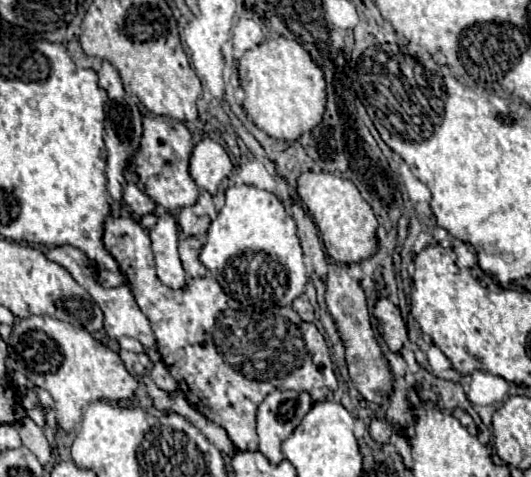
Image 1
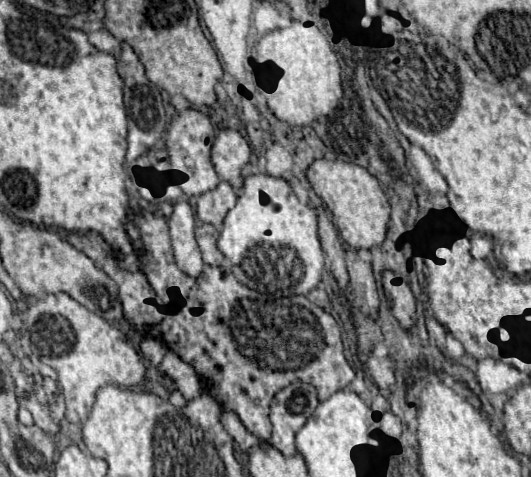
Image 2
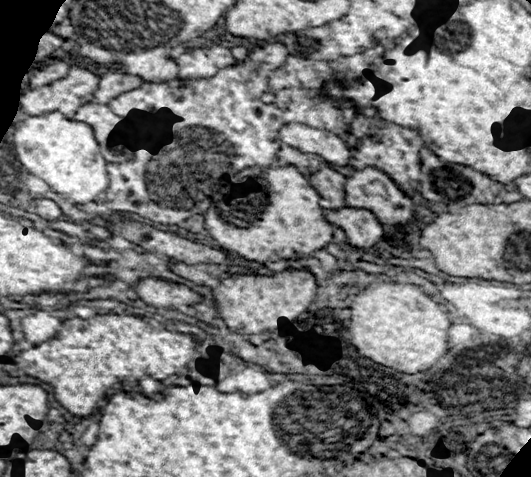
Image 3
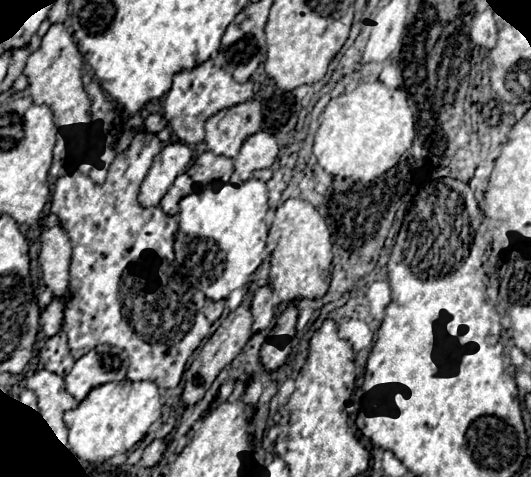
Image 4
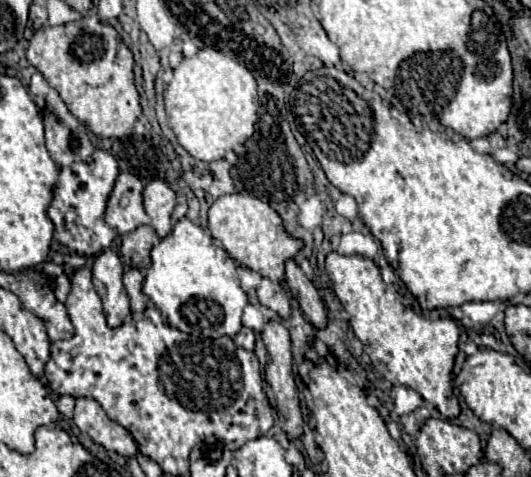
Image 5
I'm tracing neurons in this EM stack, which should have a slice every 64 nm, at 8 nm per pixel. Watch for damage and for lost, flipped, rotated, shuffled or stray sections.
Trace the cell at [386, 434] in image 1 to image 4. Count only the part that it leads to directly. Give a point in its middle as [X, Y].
[152, 455]

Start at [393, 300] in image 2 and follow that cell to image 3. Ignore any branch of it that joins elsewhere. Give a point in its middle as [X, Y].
[154, 293]

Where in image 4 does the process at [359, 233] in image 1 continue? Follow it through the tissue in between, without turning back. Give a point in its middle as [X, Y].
[299, 268]

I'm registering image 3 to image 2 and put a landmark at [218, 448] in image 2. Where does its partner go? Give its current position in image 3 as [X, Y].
[126, 56]

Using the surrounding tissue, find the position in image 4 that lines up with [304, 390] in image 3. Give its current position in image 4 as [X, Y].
[403, 244]

